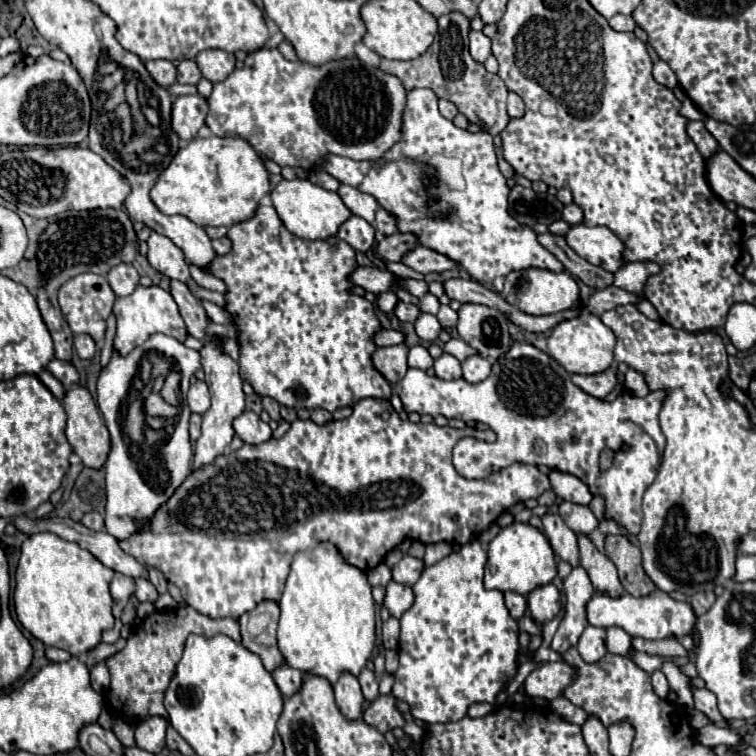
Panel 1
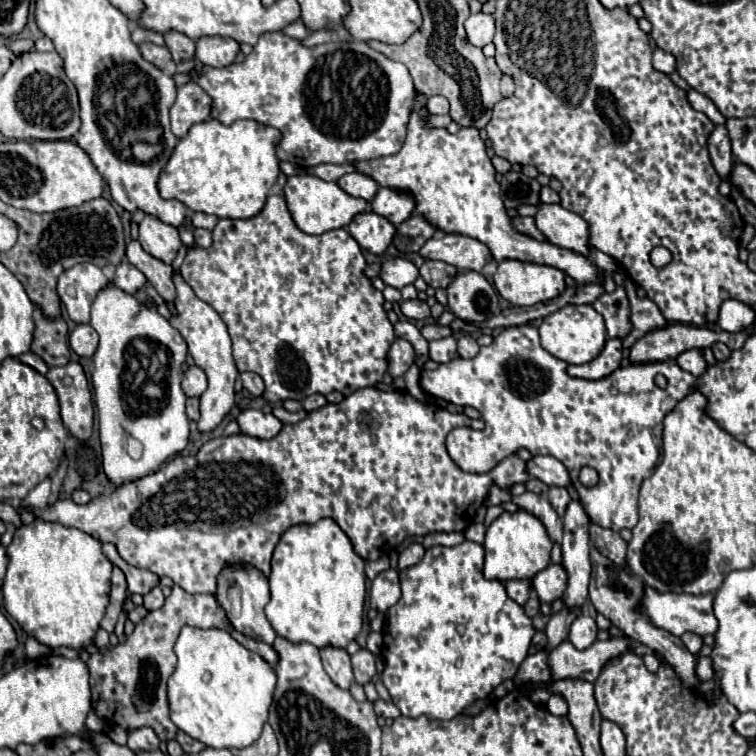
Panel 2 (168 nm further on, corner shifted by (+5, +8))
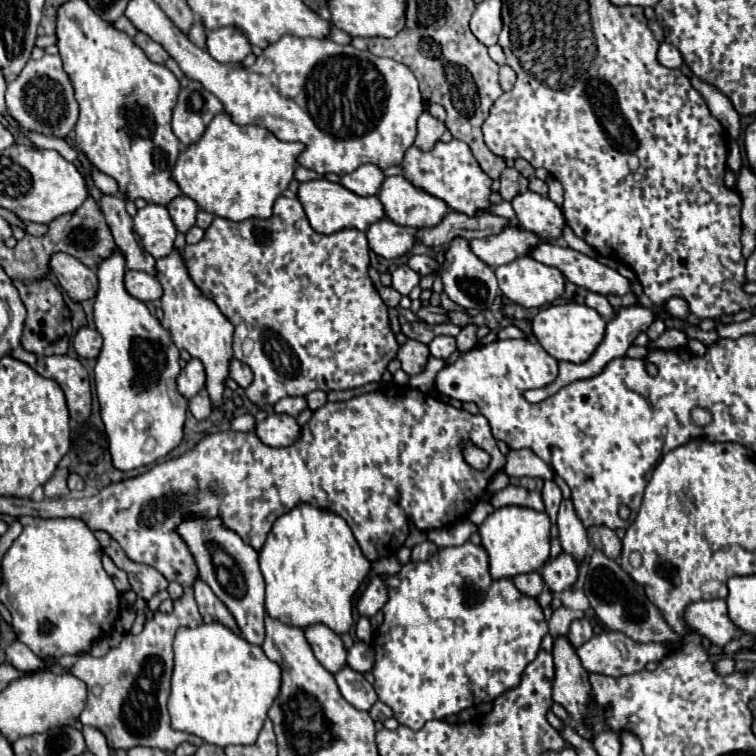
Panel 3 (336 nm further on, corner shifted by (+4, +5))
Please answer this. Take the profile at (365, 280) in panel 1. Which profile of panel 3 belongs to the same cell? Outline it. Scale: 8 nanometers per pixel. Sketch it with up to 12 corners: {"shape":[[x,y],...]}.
{"shape":[[407,264],[397,266],[393,288],[407,296],[421,280]]}

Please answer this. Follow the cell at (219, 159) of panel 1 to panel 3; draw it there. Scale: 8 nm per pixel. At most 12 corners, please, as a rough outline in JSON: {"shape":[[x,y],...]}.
{"shape":[[221,112],[171,178],[213,216],[269,218],[301,142]]}

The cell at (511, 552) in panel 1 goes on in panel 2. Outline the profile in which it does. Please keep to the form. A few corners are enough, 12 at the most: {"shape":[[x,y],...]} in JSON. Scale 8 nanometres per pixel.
{"shape":[[504,511],[486,529],[486,579],[532,579],[550,565],[538,517]]}

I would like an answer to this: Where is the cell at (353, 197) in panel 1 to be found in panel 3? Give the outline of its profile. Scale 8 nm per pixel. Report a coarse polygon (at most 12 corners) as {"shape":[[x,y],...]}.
{"shape":[[375,164],[341,176],[357,196],[375,196],[385,180]]}

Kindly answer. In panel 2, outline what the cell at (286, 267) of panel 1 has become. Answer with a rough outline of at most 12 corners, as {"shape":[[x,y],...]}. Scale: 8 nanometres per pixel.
{"shape":[[282,195],[180,275],[270,403],[382,381],[384,297]]}

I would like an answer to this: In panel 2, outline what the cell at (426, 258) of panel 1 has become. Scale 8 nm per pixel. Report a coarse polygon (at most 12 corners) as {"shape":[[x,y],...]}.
{"shape":[[442,233],[420,249],[458,269],[482,271],[494,261],[484,243]]}

